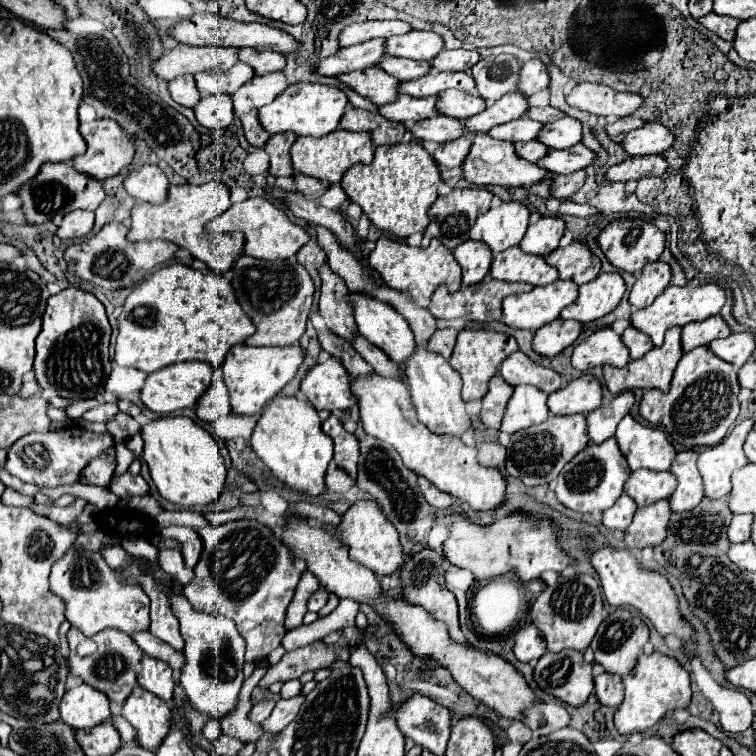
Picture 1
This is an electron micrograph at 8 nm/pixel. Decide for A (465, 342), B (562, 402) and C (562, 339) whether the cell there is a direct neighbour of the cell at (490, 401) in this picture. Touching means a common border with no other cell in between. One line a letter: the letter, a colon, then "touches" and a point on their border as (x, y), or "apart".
A: touches (487, 385)
B: apart
C: apart

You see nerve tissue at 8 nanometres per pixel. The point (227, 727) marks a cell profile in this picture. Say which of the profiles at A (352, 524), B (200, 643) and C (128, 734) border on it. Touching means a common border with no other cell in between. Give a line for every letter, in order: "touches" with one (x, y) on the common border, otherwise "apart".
A: apart
B: touches (237, 702)
C: apart

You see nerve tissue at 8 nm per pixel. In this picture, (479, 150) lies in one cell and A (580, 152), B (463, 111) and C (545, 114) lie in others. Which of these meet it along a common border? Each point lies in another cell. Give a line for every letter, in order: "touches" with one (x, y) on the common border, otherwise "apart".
A: touches (542, 168)
B: apart
C: apart

